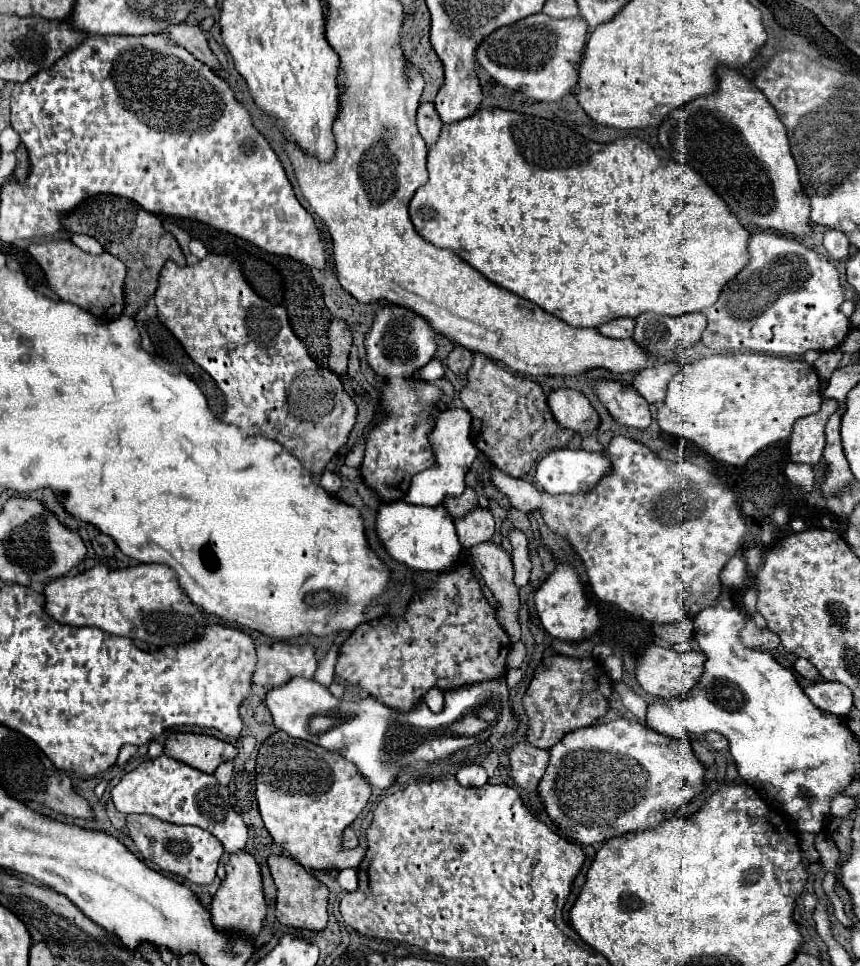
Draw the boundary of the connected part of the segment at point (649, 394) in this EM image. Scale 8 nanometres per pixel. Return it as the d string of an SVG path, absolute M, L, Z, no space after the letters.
M669 361L669 363L661 363L649 369L643 369L635 379L633 379L633 387L649 401L649 403L657 403L665 399L667 393L667 385L669 379L673 375L677 375L677 371L681 369L679 363Z

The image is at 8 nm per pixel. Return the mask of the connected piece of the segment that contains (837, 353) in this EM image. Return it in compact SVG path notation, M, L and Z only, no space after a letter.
M833 349L833 351L821 353L821 357L813 363L813 367L815 367L815 371L817 371L821 383L831 377L831 373L837 369L841 357L843 357L843 351L841 351L841 349Z

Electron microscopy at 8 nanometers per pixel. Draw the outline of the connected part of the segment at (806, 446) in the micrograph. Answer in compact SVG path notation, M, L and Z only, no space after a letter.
M823 397L821 409L817 413L795 421L791 443L789 443L791 461L809 463L809 465L815 465L821 461L821 453L825 447L825 425L829 417L837 411L837 407L839 403L835 399Z

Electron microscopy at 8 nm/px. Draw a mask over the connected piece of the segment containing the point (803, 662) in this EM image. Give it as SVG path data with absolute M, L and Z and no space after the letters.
M797 659L795 671L797 671L801 677L805 677L805 679L817 679L817 677L819 677L817 669L815 669L807 659Z

